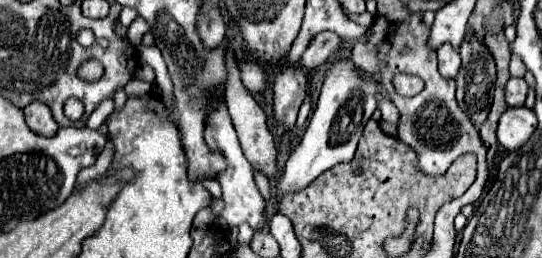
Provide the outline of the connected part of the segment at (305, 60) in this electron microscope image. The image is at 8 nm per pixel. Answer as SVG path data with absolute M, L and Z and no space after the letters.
M321 32L321 34L317 34L311 40L309 48L305 50L305 54L301 58L301 64L307 70L321 66L323 62L327 62L329 58L333 58L337 54L339 44L341 44L341 38L337 34L333 34L333 32Z

